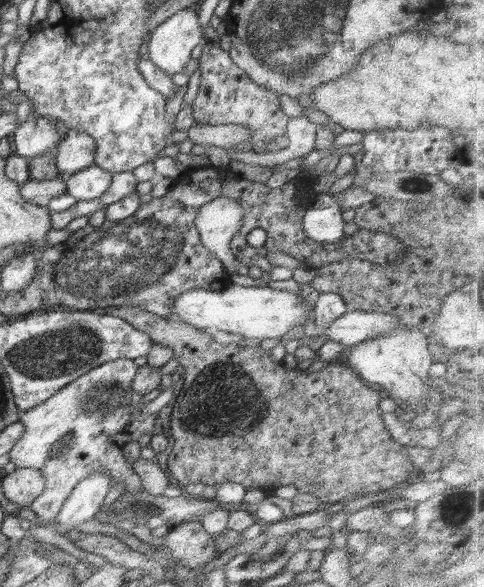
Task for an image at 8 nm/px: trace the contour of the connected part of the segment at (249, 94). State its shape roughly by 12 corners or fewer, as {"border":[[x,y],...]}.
{"border":[[203,45],[200,125],[241,125],[253,151],[286,134],[277,93]]}

